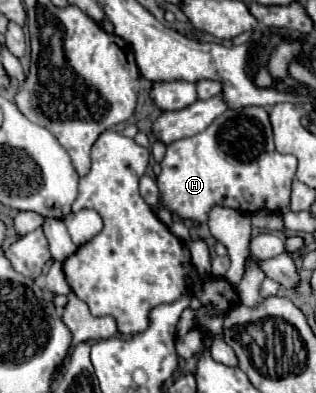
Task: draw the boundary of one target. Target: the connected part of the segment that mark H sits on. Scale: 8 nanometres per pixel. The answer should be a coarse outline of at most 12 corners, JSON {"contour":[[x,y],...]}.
{"contour":[[264,107],[168,145],[160,203],[206,223],[290,205],[296,157]]}

